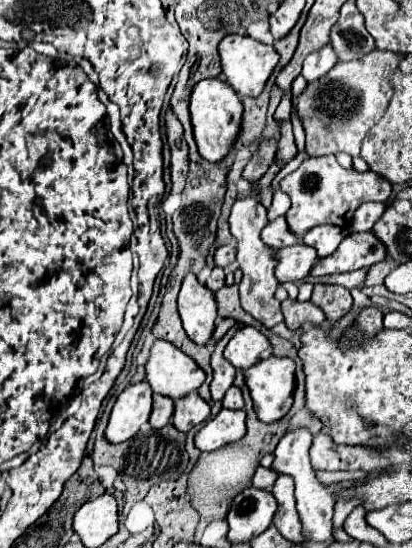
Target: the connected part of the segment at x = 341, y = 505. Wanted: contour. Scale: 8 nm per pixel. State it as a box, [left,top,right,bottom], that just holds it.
[333,501,357,528]

